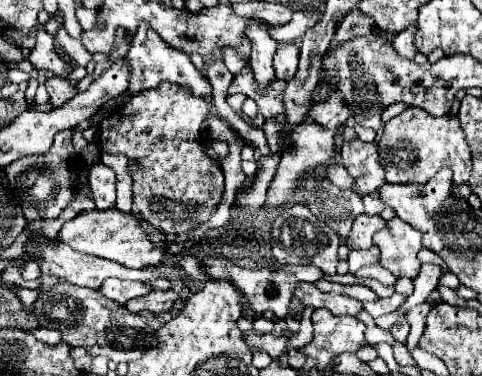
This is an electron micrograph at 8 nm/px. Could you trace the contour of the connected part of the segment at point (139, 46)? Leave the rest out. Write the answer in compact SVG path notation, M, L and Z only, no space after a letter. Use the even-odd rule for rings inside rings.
M138 25L130 51L128 51L128 59L132 65L132 75L130 75L130 87L126 93L136 95L144 89L152 89L160 81L172 81L172 83L190 87L196 97L206 97L206 99L212 97L210 83L206 81L206 77L202 77L198 73L198 69L194 67L190 57L178 49L176 51L170 49L170 45L166 45L166 41L162 41L162 37L158 37L158 33L154 33L154 29L150 29L150 25Z

